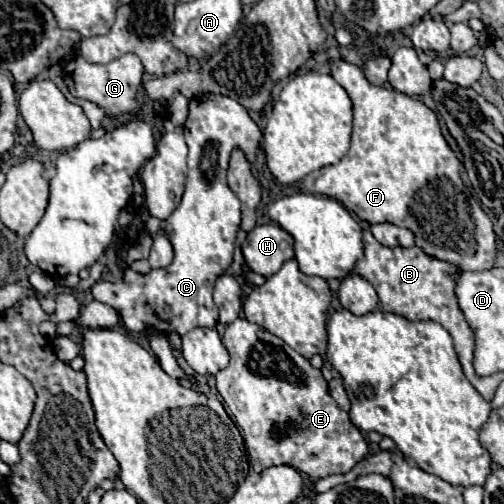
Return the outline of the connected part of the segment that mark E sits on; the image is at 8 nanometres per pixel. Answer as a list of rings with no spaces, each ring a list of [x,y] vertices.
[[[235,319],[227,325],[223,343],[231,361],[215,375],[217,391],[237,421],[249,463],[257,473],[273,465],[291,465],[313,479],[321,479],[351,471],[368,455],[369,444],[351,423],[349,413],[329,395],[321,371],[287,347],[283,339],[247,319]]]

